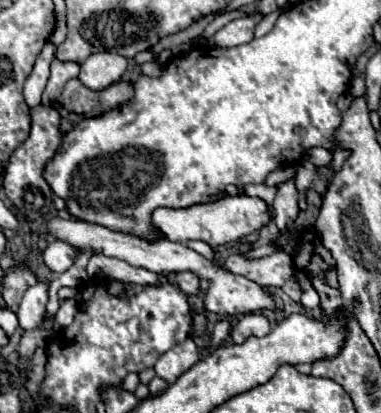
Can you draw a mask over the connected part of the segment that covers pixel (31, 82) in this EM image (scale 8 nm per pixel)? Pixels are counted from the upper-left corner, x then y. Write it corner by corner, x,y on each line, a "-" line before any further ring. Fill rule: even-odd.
47,42
35,62
33,72
29,74
29,78
25,82
25,100
27,100
29,108
39,106
39,102
41,102
41,92
49,78
49,64
53,60
53,52
55,52
55,46
51,42

